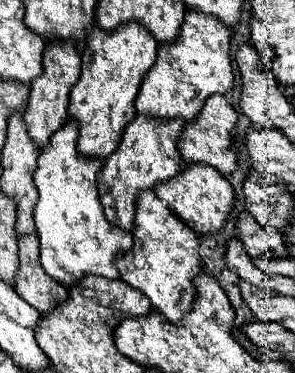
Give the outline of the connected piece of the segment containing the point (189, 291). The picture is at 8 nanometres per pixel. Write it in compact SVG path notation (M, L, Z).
M140 189L132 239L132 249L128 249L126 253L118 253L114 259L120 277L128 285L140 289L152 301L154 309L166 315L172 323L178 323L182 315L192 309L192 301L196 297L192 277L196 277L202 269L198 235L190 231L188 225L184 225L166 207L166 203L156 197L152 189Z

